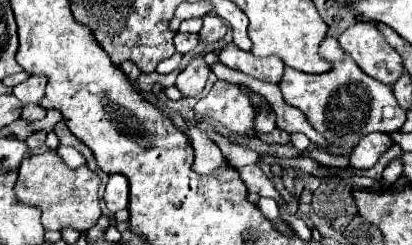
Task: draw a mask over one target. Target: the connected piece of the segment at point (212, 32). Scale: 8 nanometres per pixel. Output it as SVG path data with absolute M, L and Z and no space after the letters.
M202 16L204 20L204 26L200 30L200 38L206 40L206 42L216 42L220 40L224 34L226 34L226 22L218 16Z

